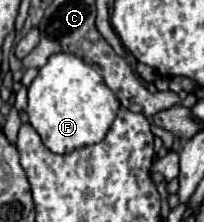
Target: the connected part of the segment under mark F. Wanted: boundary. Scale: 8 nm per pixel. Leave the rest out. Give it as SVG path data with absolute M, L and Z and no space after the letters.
M73 53L51 55L29 85L29 123L41 135L43 145L59 155L99 143L107 135L117 109L119 103L103 77Z

